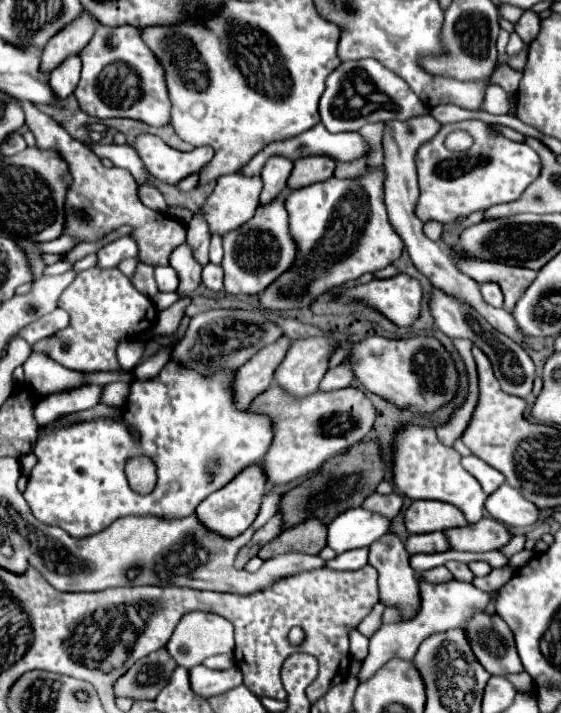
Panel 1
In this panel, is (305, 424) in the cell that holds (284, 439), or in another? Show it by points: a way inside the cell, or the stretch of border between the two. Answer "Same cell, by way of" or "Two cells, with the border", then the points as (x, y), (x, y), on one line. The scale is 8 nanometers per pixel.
Same cell, by way of (289, 423)

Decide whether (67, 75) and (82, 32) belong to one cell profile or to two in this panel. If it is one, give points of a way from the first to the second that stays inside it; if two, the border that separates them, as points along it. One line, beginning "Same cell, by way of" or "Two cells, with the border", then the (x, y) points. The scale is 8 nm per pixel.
Two cells, with the border (49, 73), (52, 72), (52, 70), (58, 68), (58, 66), (60, 66), (60, 64), (63, 64), (68, 58), (71, 58), (75, 55), (79, 55)

